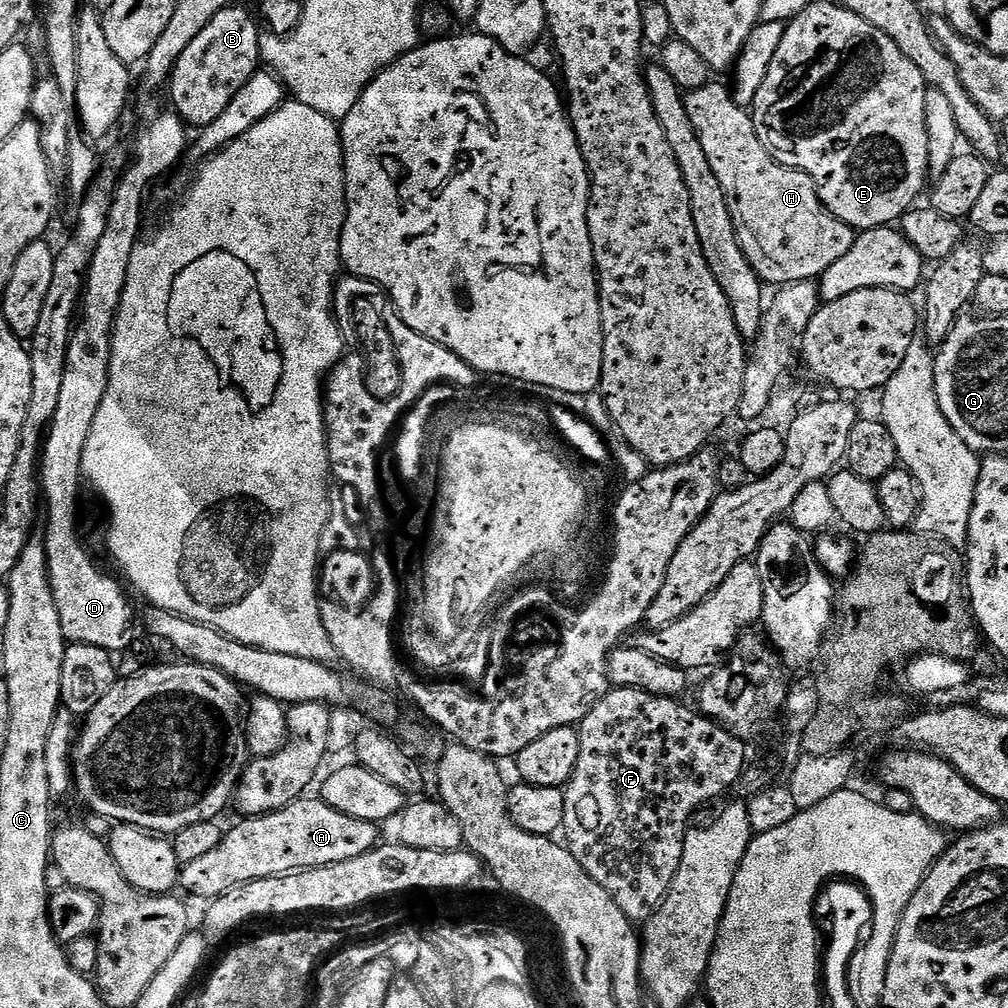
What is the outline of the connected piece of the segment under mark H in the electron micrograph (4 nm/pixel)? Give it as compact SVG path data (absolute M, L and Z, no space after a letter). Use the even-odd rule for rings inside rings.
M709 82L701 88L693 88L685 95L684 105L698 134L698 142L702 142L702 150L706 150L710 166L714 174L718 174L718 182L722 182L722 190L734 201L736 236L741 242L746 241L746 258L765 285L783 286L803 280L816 280L826 270L830 270L830 266L834 266L834 262L838 262L838 258L842 258L850 246L854 246L857 229L842 222L824 206L810 174L782 166L769 154L766 146L758 142L749 109L737 105L733 93L727 87L724 89L720 84Z

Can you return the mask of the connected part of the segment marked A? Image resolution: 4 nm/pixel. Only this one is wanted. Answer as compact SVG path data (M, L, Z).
M298 799L282 810L265 816L237 819L237 824L225 831L217 849L210 850L210 854L204 855L203 858L194 858L194 862L181 867L179 887L185 888L192 896L201 896L204 902L211 902L216 897L234 890L234 886L242 886L258 878L286 876L289 872L304 872L307 868L350 862L350 858L359 858L381 843L382 837L379 832L381 829L374 822L366 822L366 818L350 818L350 814L334 810L334 806L330 806L322 799L308 799Z

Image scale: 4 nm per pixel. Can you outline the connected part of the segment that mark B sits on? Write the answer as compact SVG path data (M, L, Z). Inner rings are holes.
M229 6L214 14L214 18L182 50L182 54L172 67L170 85L172 84L172 104L177 116L185 125L193 129L205 128L230 103L230 98L250 82L250 78L261 67L260 37L262 29L256 25L257 17L244 8Z

